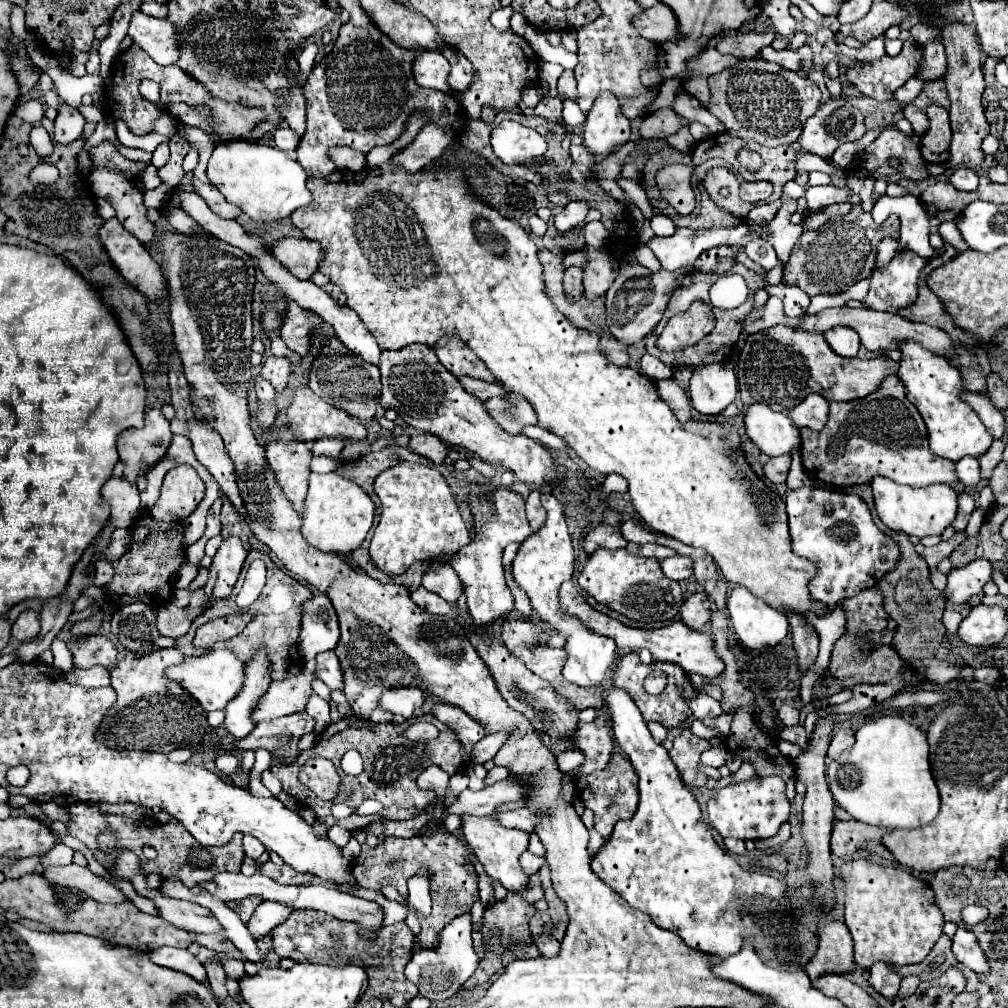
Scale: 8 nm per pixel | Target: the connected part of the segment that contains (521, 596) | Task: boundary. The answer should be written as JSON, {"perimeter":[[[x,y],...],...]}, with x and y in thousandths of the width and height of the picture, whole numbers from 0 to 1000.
{"perimeter":[[[502,562],[502,563],[500,563],[500,569],[502,569],[504,583],[506,583],[506,585],[508,585],[508,589],[510,589],[512,605],[514,605],[516,609],[520,609],[522,613],[528,613],[528,611],[530,611],[530,605],[528,605],[528,601],[526,601],[526,595],[524,595],[522,587],[520,587],[520,585],[512,579],[512,575],[508,573],[508,563],[506,563],[506,562]]]}

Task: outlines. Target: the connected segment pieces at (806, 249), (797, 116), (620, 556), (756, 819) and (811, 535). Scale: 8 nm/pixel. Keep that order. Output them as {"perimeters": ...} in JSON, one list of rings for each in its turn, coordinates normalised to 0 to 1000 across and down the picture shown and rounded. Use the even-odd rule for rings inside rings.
{"perimeters":[[[[849,202],[843,212],[831,214],[823,220],[808,230],[798,230],[794,234],[794,238],[790,240],[790,248],[786,250],[778,268],[778,278],[784,284],[796,286],[804,296],[812,292],[839,290],[845,282],[853,278],[853,270],[855,274],[861,274],[865,270],[871,242],[877,236],[893,236],[893,218],[889,212],[885,212],[877,222],[869,224],[865,212],[857,210],[853,202]]],[[[756,58],[738,60],[732,65],[718,69],[714,73],[706,73],[702,77],[702,85],[706,91],[706,99],[702,109],[720,125],[720,131],[732,137],[748,137],[756,145],[774,145],[774,143],[786,143],[794,137],[796,127],[804,115],[810,113],[813,105],[813,89],[812,85],[802,77],[796,79],[790,71],[782,71],[780,67],[760,62]]],[[[621,544],[613,546],[593,546],[589,548],[579,565],[573,571],[573,579],[595,599],[605,605],[615,607],[617,611],[633,617],[651,617],[651,615],[669,615],[677,601],[677,585],[673,577],[667,577],[659,571],[655,558],[651,554],[637,554],[625,550]]],[[[770,770],[762,772],[744,772],[740,776],[722,778],[710,784],[708,792],[702,796],[702,815],[720,831],[734,831],[734,833],[752,833],[752,831],[766,831],[774,817],[782,813],[784,796],[778,786],[776,774]]],[[[798,482],[782,488],[780,508],[788,550],[812,562],[812,569],[804,577],[804,589],[823,603],[835,593],[869,581],[879,567],[887,565],[893,554],[891,542],[867,520],[859,498],[851,490],[823,490],[823,486],[817,484]],[[819,500],[825,500],[825,510],[817,510]]]]}

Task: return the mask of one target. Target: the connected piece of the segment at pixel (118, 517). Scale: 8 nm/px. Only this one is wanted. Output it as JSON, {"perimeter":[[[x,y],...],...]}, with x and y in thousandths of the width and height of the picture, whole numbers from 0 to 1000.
{"perimeter":[[[109,474],[101,482],[101,494],[109,500],[109,520],[113,524],[129,524],[137,514],[137,484],[125,480],[123,474]]]}

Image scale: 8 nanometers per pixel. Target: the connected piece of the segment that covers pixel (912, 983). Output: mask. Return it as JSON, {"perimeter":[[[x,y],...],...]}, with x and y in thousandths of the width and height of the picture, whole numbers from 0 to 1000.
{"perimeter":[[[897,970],[895,972],[895,976],[893,976],[893,982],[891,982],[891,986],[889,986],[889,992],[895,992],[895,990],[903,990],[907,984],[909,984],[909,980],[911,980],[911,970]]]}

